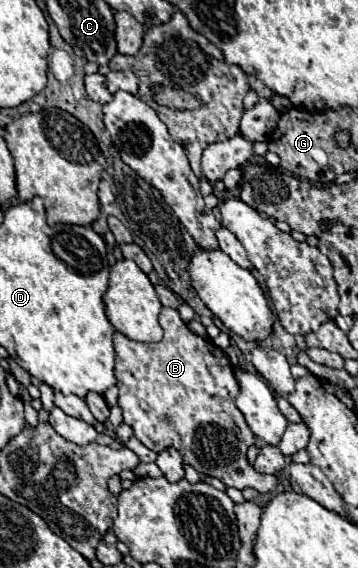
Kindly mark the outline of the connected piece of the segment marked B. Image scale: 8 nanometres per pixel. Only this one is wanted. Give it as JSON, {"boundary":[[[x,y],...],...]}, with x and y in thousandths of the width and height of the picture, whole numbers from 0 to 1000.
{"boundary":[[[455,540],[444,551],[444,569],[455,576],[455,597],[439,604],[388,604],[344,586],[316,590],[321,607],[321,664],[332,681],[327,713],[344,724],[344,738],[355,748],[372,752],[377,769],[422,794],[455,794],[466,787],[489,787],[517,815],[528,815],[550,833],[589,836],[617,843],[640,857],[684,861],[707,857],[723,868],[768,864],[779,840],[774,836],[735,836],[718,833],[690,815],[690,790],[712,780],[712,766],[701,762],[696,748],[684,745],[679,727],[656,720],[656,692],[668,692],[668,678],[656,671],[651,650],[640,650],[634,625],[601,611],[589,600],[534,586],[534,579],[511,569],[494,544]]]}

